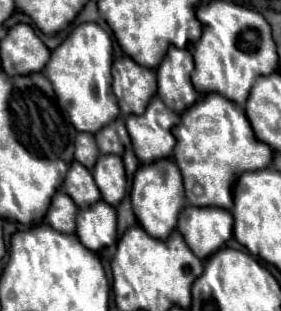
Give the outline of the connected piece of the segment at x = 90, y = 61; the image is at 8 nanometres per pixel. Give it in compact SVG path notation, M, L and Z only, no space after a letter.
M93 22L79 24L55 50L51 50L45 76L53 82L59 106L69 112L71 124L79 132L95 134L119 116L119 106L111 90L111 62L111 36Z

